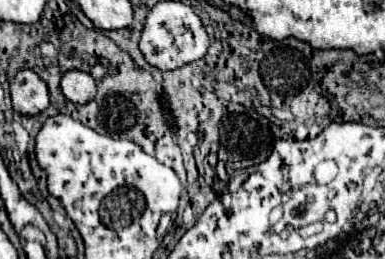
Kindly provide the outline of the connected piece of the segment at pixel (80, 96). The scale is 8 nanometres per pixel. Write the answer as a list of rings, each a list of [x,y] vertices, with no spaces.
[[[83,70],[65,72],[61,78],[61,90],[63,90],[65,98],[71,100],[73,104],[85,104],[85,102],[93,100],[93,96],[97,94],[93,76]]]

